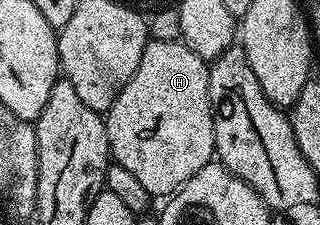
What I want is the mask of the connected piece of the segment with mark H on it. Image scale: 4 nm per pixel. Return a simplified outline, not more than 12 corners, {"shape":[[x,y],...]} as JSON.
{"shape":[[150,41],[104,112],[112,162],[168,197],[214,158],[206,60]]}

